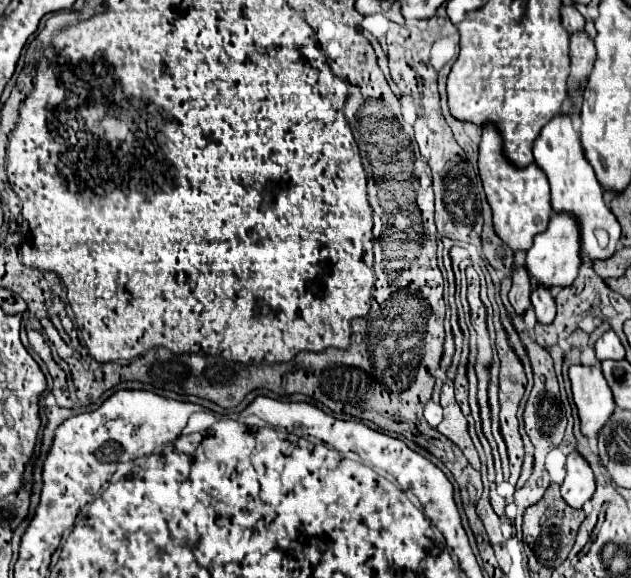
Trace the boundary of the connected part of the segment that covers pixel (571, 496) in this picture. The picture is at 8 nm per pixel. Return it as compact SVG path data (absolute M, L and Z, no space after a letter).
M571 452L567 456L567 476L561 486L561 496L571 508L583 508L583 504L595 494L595 480L589 464L581 454Z

